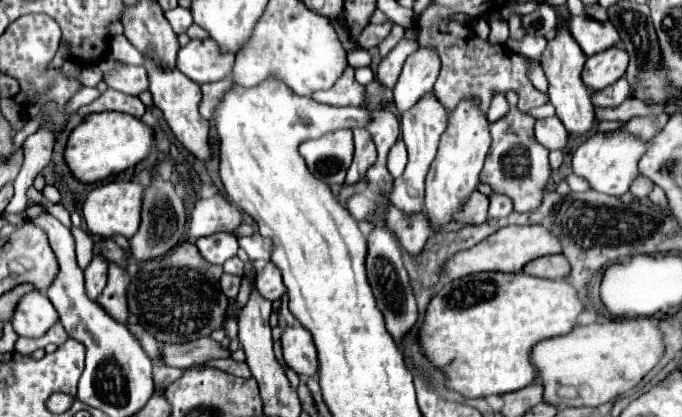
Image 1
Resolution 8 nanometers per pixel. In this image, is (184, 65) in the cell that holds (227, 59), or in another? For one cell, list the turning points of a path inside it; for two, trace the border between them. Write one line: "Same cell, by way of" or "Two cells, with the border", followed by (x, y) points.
Same cell, by way of (205, 62)

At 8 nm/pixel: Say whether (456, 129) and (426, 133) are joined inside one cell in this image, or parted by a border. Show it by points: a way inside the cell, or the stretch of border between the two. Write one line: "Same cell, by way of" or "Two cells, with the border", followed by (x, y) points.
Two cells, with the border (424, 212), (425, 179), (431, 163), (435, 160), (442, 134), (447, 128), (448, 112)

